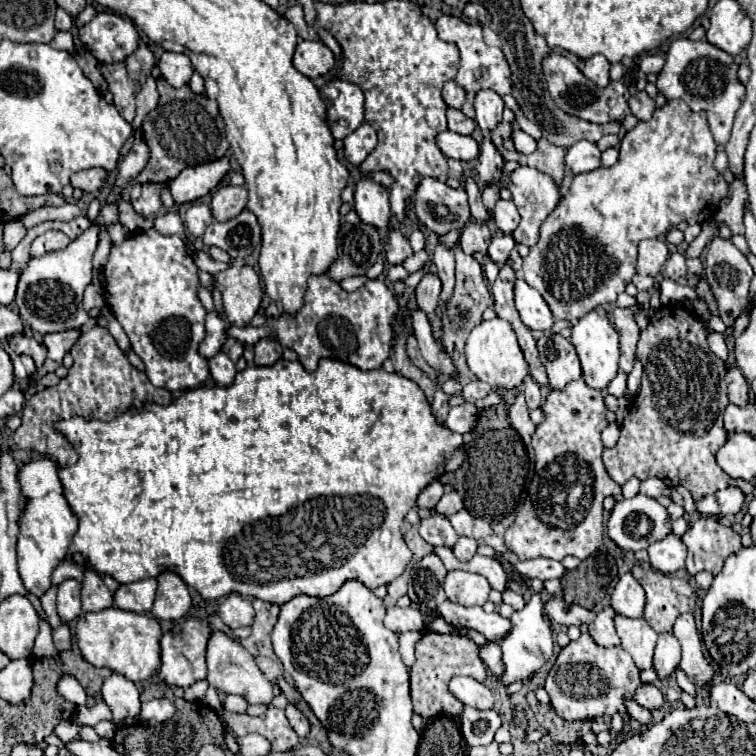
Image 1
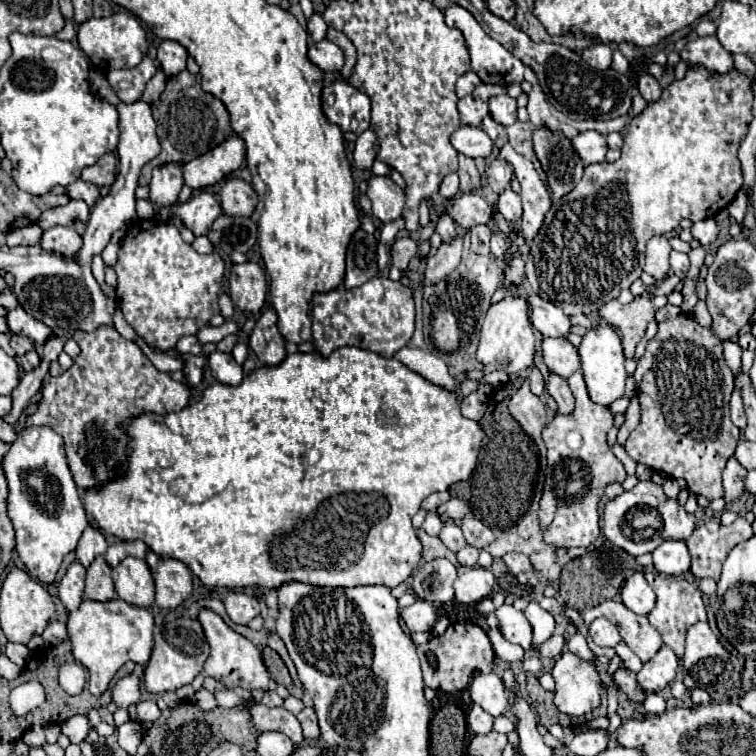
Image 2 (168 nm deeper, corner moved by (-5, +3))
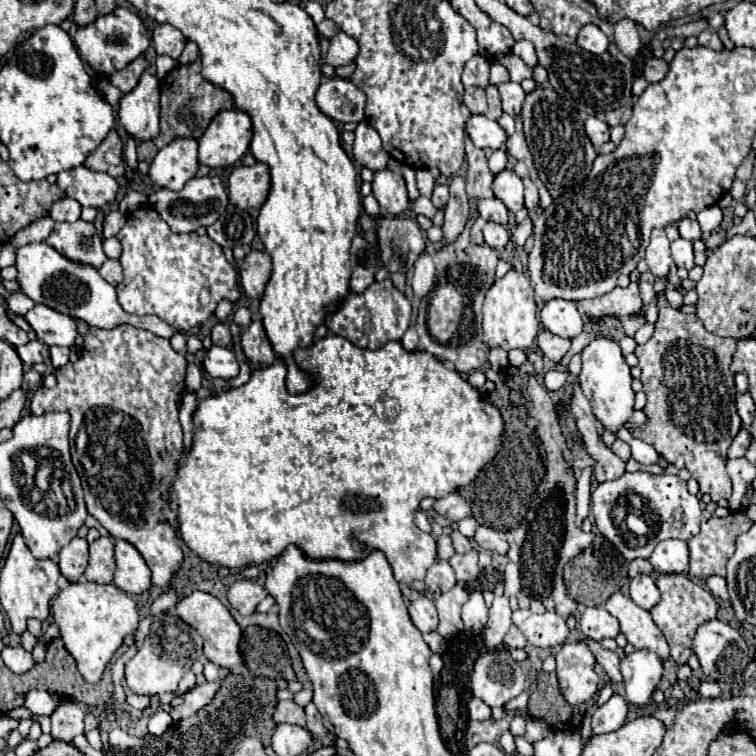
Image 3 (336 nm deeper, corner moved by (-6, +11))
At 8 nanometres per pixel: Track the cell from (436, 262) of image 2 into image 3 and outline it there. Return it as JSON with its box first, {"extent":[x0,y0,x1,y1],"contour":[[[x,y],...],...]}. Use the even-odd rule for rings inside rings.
{"extent":[442,175,468,243],"contour":[[[456,175],[452,177],[450,181],[450,197],[448,197],[448,203],[444,207],[444,225],[442,225],[442,231],[444,231],[444,239],[442,243],[452,243],[456,241],[456,237],[462,233],[466,221],[468,221],[468,195],[466,195],[466,179],[462,175]]]}

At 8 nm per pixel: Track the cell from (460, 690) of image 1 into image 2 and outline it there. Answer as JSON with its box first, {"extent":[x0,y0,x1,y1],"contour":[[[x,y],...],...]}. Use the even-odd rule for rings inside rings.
{"extent":[469,673,509,717],"contour":[[[479,673],[477,677],[473,677],[469,685],[469,695],[473,703],[481,705],[493,717],[503,715],[503,711],[509,707],[505,685],[497,673]]]}

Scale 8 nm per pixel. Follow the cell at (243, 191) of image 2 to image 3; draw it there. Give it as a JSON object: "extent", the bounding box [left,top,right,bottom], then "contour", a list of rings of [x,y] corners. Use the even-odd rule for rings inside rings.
{"extent":[228,163,270,209],"contour":[[[266,163],[236,167],[228,179],[230,201],[242,209],[260,209],[270,191],[270,169]]]}

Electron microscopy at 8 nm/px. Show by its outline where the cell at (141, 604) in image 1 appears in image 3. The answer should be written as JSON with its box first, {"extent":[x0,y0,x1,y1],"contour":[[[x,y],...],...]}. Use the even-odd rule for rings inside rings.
{"extent":[114,541,152,593],"contour":[[[116,541],[116,571],[114,571],[114,583],[126,593],[144,593],[150,589],[152,573],[144,561],[144,557],[138,553],[138,549],[124,541]]]}

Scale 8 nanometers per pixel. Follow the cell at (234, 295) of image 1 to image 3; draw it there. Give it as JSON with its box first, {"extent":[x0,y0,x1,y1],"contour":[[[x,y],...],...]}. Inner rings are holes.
{"extent":[240,251,272,299],"contour":[[[250,251],[240,263],[240,281],[244,295],[258,299],[264,293],[264,287],[272,273],[272,259],[266,251]]]}

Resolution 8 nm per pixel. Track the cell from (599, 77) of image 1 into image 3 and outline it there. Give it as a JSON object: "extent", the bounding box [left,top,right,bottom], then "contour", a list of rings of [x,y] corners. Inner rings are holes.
{"extent":[576,23,608,55],"contour":[[[588,23],[580,29],[576,43],[592,55],[602,55],[608,49],[608,37],[602,33],[600,27],[596,27],[592,23]]]}

